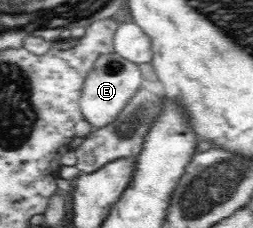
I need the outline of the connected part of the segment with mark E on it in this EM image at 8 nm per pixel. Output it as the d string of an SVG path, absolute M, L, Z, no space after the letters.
M113 52L97 58L93 69L89 72L85 85L79 97L77 107L82 118L91 123L93 129L102 128L113 123L118 118L127 101L141 87L142 74L138 64Z

